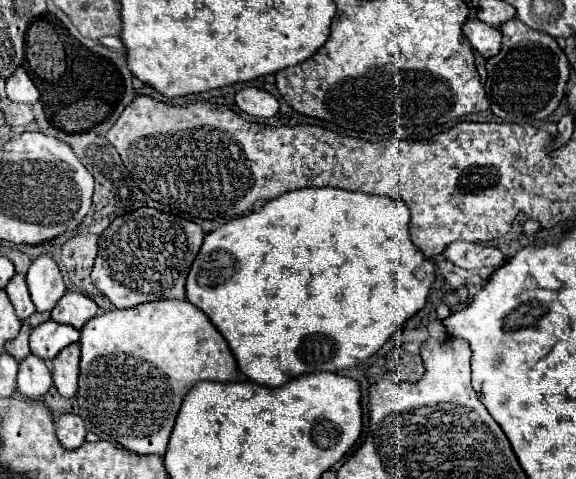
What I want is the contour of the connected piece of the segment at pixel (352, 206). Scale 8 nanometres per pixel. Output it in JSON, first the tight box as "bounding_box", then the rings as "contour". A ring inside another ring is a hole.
{"bounding_box":[186,188,436,388],"contour":[[[304,188],[286,192],[270,202],[266,202],[260,210],[250,212],[246,216],[240,216],[236,220],[230,220],[228,224],[216,228],[214,232],[206,234],[204,244],[196,256],[196,260],[190,266],[188,278],[186,278],[186,300],[194,306],[198,306],[210,322],[216,326],[216,330],[224,336],[228,342],[240,372],[246,374],[252,382],[264,384],[268,388],[282,386],[284,382],[310,372],[338,372],[342,368],[352,368],[370,356],[374,356],[388,340],[390,336],[408,322],[420,308],[424,308],[430,286],[434,282],[434,270],[436,266],[424,258],[424,254],[418,252],[418,248],[412,244],[408,234],[408,220],[410,212],[408,208],[392,200],[388,196],[370,196],[362,192],[346,192],[340,188]]]}

